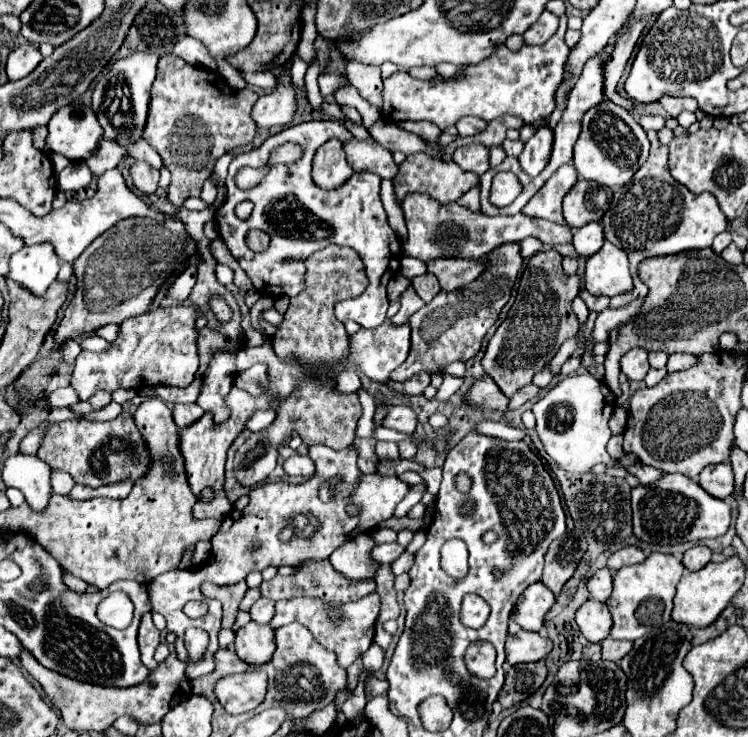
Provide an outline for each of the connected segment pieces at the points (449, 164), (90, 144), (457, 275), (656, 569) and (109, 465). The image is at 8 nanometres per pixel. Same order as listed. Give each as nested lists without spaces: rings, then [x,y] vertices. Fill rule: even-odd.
[[[409,154],[405,162],[399,164],[399,172],[393,178],[393,190],[399,204],[407,194],[415,194],[415,192],[427,192],[429,196],[433,196],[433,200],[441,200],[441,202],[457,202],[477,182],[479,178],[473,172],[461,170],[453,160],[439,160],[427,154]]]
[[[81,102],[59,108],[49,120],[47,130],[47,148],[69,160],[89,158],[103,138],[95,114]]]
[[[481,256],[481,260],[431,260],[427,272],[437,276],[443,292],[457,292],[457,288],[477,280],[477,276],[485,272],[485,264],[489,264],[487,256]]]
[[[661,552],[649,554],[641,564],[625,566],[617,570],[613,578],[613,592],[607,600],[607,608],[613,616],[613,628],[609,636],[617,640],[637,640],[651,628],[669,622],[675,586],[681,580],[683,570],[685,568],[681,560],[677,560],[671,554],[661,554]]]
[[[123,412],[109,422],[73,420],[73,422],[53,424],[41,442],[37,456],[45,460],[51,468],[69,472],[77,484],[91,488],[115,484],[121,480],[137,482],[141,480],[141,476],[145,476],[145,470],[149,472],[149,464],[151,464],[151,456],[149,450],[145,448],[145,440],[129,412]]]

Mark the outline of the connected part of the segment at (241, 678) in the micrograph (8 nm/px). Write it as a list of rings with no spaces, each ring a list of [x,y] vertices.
[[[251,670],[243,674],[223,676],[215,686],[215,696],[219,704],[229,714],[243,714],[255,710],[267,690],[267,676],[263,670]]]

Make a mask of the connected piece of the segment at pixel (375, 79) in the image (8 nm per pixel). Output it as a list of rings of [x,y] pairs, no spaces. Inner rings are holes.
[[[347,62],[347,74],[349,82],[359,90],[359,94],[379,108],[381,112],[381,72],[373,66],[363,66],[357,62]]]

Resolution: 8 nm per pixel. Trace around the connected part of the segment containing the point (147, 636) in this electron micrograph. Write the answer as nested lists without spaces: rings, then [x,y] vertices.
[[[151,612],[143,614],[141,618],[141,626],[139,626],[139,650],[141,650],[141,660],[143,664],[153,670],[157,666],[157,662],[153,660],[153,654],[155,654],[155,648],[159,646],[159,630],[151,630]]]

